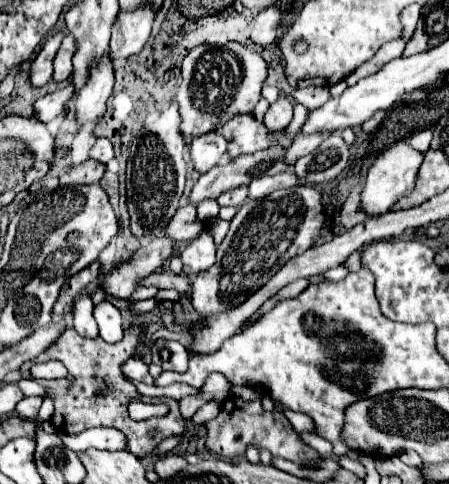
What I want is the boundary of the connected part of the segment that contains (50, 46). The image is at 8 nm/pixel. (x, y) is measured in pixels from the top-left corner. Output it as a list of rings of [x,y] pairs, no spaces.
[[[62,34],[50,36],[50,40],[44,42],[42,50],[32,60],[32,66],[30,66],[30,84],[34,88],[42,88],[52,78],[52,60],[54,60],[54,56],[58,52],[58,46],[60,46],[62,38],[64,38]]]

